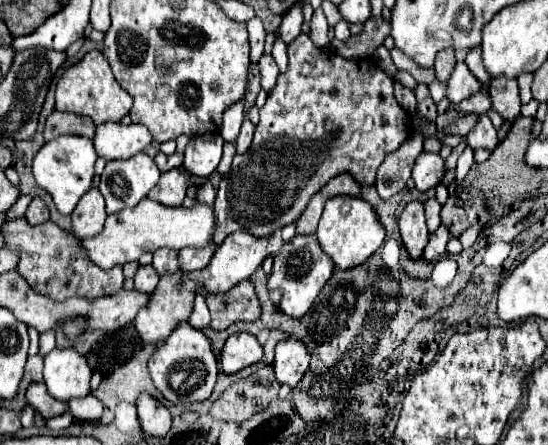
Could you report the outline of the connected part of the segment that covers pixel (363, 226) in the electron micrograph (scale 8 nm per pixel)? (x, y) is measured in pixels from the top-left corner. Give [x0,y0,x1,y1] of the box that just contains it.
[317,196,385,270]

